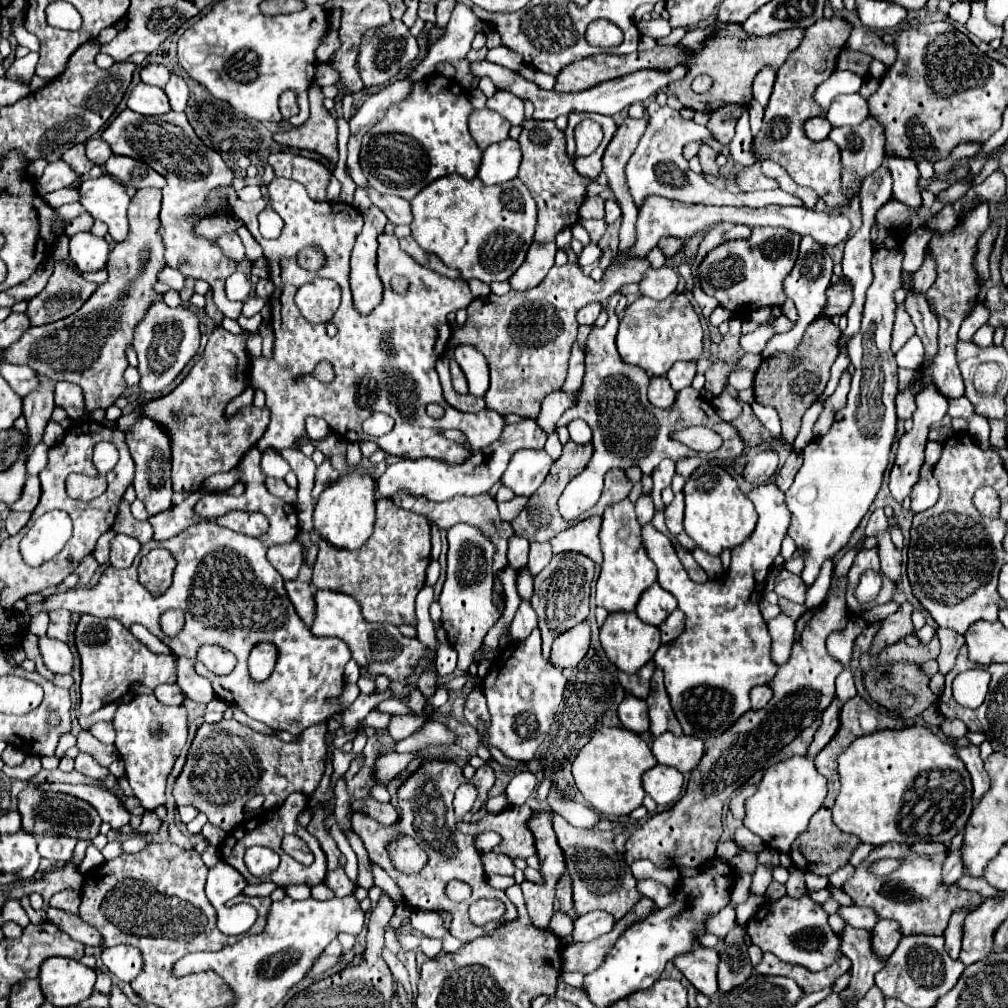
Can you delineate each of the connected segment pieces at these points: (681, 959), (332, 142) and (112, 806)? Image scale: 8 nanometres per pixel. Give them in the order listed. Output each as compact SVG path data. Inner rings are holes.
M696 946L692 948L692 952L677 956L673 963L690 980L690 984L704 996L712 998L718 992L718 984L716 984L718 952L716 950Z
M312 84L310 92L310 118L306 124L294 128L290 124L282 124L282 130L274 136L276 142L292 146L292 148L306 148L320 152L322 156L330 158L332 166L338 162L338 126L334 116L324 108L324 94L318 84Z
M42 784L40 790L52 790L52 792L62 792L76 796L80 800L90 802L98 814L102 816L104 822L110 822L114 830L130 822L128 810L122 806L122 802L108 790L98 788L98 786L88 786L88 784Z

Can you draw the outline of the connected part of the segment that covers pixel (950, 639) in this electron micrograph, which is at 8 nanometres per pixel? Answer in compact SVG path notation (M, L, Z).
M938 628L936 630L938 638L940 638L940 654L938 654L938 664L940 664L940 672L942 674L948 674L954 666L954 660L958 656L958 650L964 646L964 636L960 636L958 632L954 630L948 630L948 628Z

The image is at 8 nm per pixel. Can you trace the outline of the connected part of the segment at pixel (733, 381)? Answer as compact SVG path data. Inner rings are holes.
M736 368L730 378L728 378L728 384L736 390L746 390L752 388L754 384L754 372L748 370L748 368Z

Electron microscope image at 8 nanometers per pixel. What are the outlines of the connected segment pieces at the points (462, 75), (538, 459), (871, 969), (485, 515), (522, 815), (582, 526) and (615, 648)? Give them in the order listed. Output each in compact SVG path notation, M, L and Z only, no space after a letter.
M456 2L456 8L452 12L450 22L444 28L444 34L432 44L428 56L420 62L420 66L412 74L408 74L408 78L426 80L428 76L434 74L434 66L438 62L452 62L456 66L456 80L460 82L462 88L468 90L474 78L470 74L470 64L464 58L474 40L474 26L478 22L480 20L466 4Z
M546 450L516 452L502 476L502 484L512 488L516 496L530 496L548 476L552 458Z
M844 926L842 932L838 932L840 940L840 952L852 960L852 980L846 990L842 990L842 996L856 996L860 1000L872 986L874 986L874 974L886 964L878 960L870 948L870 932L864 928L852 928Z
M398 492L398 496L392 498L394 504L398 504L400 508L404 510L410 510L410 512L416 512L416 514L422 514L426 516L432 524L436 524L440 530L448 530L452 528L456 522L466 522L470 526L476 526L494 546L496 546L496 552L493 557L493 574L495 583L500 583L498 578L498 572L502 568L506 568L508 560L506 560L506 548L508 548L508 538L514 534L512 532L512 526L502 522L500 516L498 516L498 508L496 508L496 500L492 498L492 494L484 492L480 496L454 496L446 502L430 502L430 500L422 500L422 498L412 498L412 496L404 496L404 492Z
M508 806L498 814L486 814L482 820L472 824L472 832L496 832L502 836L502 842L494 848L494 852L506 854L510 858L528 858L536 854L532 832L526 826L532 810L522 806Z
M592 516L592 518L586 518L582 522L568 526L564 532L554 536L554 540L550 540L554 554L580 552L588 556L590 560L594 560L596 564L602 564L602 550L600 550L600 540L598 540L600 524L602 524L602 518Z
M618 612L618 614L608 614L604 626L600 628L600 644L608 656L608 660L622 672L626 674L634 674L638 672L646 662L652 660L654 652L660 646L660 630L650 626L650 624L642 624L642 620L638 620L638 616L634 612Z

